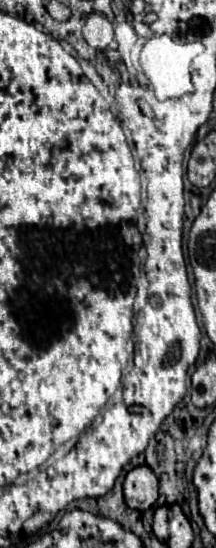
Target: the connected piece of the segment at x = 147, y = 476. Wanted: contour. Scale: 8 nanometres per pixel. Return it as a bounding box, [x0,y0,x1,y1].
[124,465,158,511]

